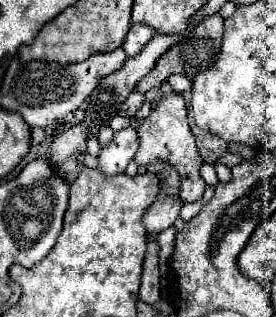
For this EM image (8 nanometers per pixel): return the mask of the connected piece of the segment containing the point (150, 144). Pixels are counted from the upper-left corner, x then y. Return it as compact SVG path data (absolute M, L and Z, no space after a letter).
M169 92L169 94L161 96L159 102L153 104L151 114L143 120L143 124L139 124L137 132L139 132L139 142L141 144L139 144L139 150L135 154L135 162L139 166L147 166L157 158L159 160L169 160L169 164L175 166L179 176L181 176L179 192L181 192L183 202L199 200L203 196L203 188L205 188L205 182L199 174L199 170L203 166L203 158L197 152L195 136L193 136L193 132L189 128L189 122L187 122L187 108L185 108L183 96L177 94L177 92Z

